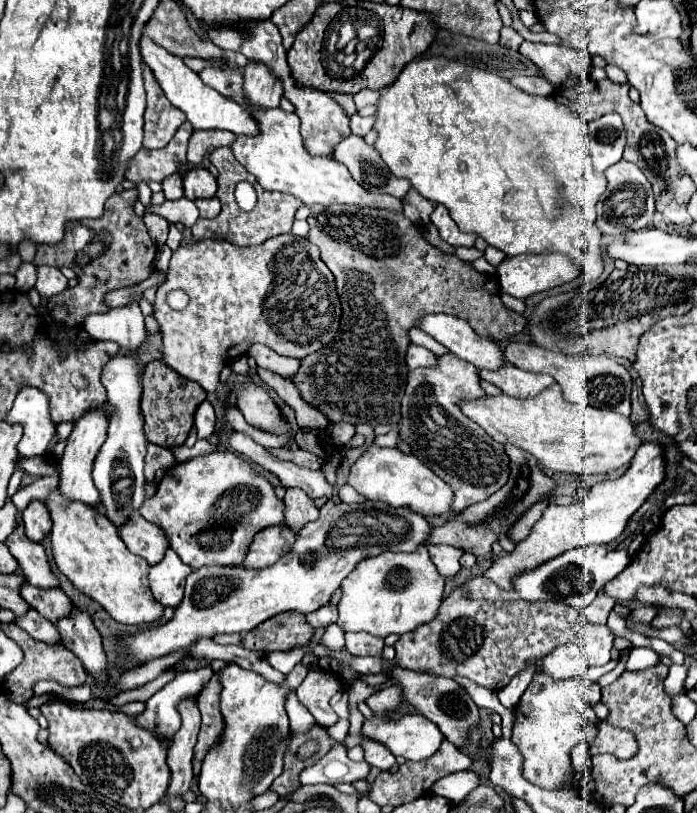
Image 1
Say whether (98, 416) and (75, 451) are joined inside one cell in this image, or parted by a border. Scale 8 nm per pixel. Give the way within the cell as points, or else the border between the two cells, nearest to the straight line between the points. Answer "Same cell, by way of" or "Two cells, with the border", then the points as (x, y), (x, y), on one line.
Same cell, by way of (88, 436)

